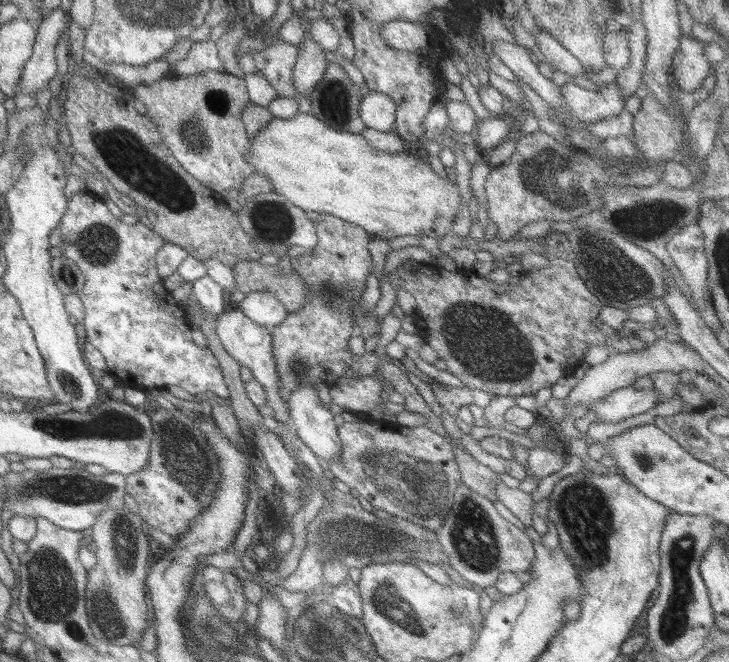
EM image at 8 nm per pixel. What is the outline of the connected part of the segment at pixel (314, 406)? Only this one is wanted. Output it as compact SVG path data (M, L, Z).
M298 386L291 394L287 396L287 408L289 409L289 422L296 431L296 436L309 448L314 454L324 458L326 462L336 463L340 459L340 436L338 436L338 427L334 421L334 415L318 396L318 392L310 386Z

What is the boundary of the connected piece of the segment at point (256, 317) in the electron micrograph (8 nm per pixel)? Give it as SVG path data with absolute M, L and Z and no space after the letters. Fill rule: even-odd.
M250 291L239 303L238 309L255 324L264 326L270 332L279 326L288 314L282 302L268 292Z

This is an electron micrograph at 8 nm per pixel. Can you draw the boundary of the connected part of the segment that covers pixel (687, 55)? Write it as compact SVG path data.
M682 36L672 58L672 77L680 92L692 93L709 78L710 64L705 44L692 36Z

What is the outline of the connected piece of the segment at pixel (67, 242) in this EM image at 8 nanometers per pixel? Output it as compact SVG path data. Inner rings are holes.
M81 190L73 194L68 201L68 210L64 213L64 216L60 218L59 227L62 232L62 244L59 248L62 249L62 255L68 258L85 277L85 284L81 290L77 293L77 296L82 302L83 308L85 309L85 318L81 324L84 325L87 340L96 350L100 351L104 357L105 364L108 370L108 374L113 376L120 384L124 387L131 387L139 391L146 391L150 388L161 390L163 388L169 388L170 386L179 386L182 390L190 393L190 395L197 397L204 397L207 394L215 394L220 398L229 398L229 391L225 386L223 375L219 368L219 362L216 357L206 346L199 347L192 340L192 328L190 327L190 320L183 312L181 306L174 300L166 287L163 285L164 280L159 278L155 257L157 251L165 244L163 239L160 239L155 232L149 227L147 228L140 222L137 222L134 226L127 226L124 222L120 221L119 218L114 217L108 206L104 201L97 201L93 197L89 196L85 190Z

